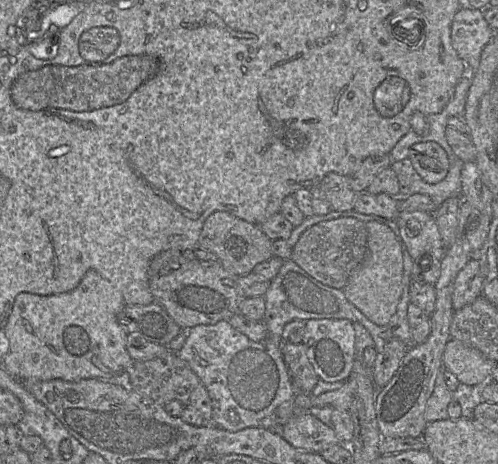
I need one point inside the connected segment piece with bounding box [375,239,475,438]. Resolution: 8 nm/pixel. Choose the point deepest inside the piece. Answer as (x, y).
(400, 405)

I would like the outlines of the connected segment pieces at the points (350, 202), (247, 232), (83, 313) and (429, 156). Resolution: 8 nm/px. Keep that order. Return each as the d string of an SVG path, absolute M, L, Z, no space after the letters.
M330 172L319 184L333 210L354 210L357 193L351 187L351 177Z
M216 211L205 220L198 244L199 248L213 254L225 270L237 276L249 274L257 264L273 257L272 240L258 225L225 211Z
M88 270L79 285L69 292L47 296L19 293L4 327L9 350L1 366L12 377L21 381L61 379L73 382L96 378L118 382L115 384L129 384L129 369L134 360L126 349L128 332L118 320L125 304L122 293L95 270Z
M434 141L413 144L408 158L420 177L429 184L442 181L450 168L446 151Z

